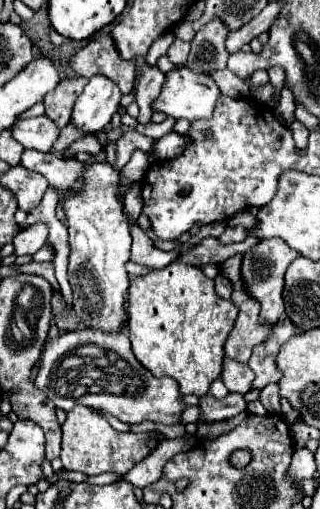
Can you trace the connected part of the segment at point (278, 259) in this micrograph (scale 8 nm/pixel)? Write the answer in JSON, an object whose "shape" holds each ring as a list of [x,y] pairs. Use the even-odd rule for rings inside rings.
{"shape":[[[260,239],[258,245],[254,245],[242,255],[240,277],[244,283],[244,291],[260,303],[260,321],[274,325],[282,317],[284,313],[284,301],[282,301],[284,273],[290,261],[294,261],[296,257],[298,253],[294,253],[294,249],[290,249],[284,241],[278,241],[278,239]]]}

